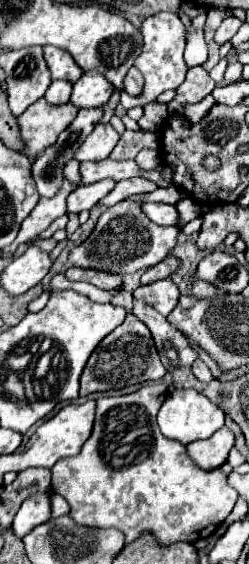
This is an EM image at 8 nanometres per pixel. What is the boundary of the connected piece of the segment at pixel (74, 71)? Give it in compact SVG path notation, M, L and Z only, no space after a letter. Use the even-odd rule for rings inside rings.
M45 45L43 51L45 51L45 61L51 69L53 79L67 79L67 81L75 83L83 75L81 67L75 65L75 59L65 49Z

